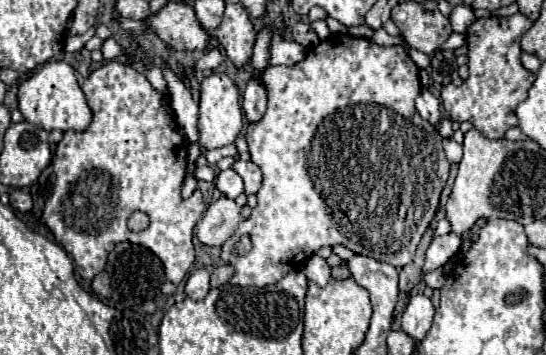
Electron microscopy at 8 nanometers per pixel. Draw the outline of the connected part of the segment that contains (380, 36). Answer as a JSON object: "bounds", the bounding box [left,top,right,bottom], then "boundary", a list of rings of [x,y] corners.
{"bounds":[370,28,404,46],"boundary":[[[384,28],[376,30],[370,40],[374,40],[376,44],[382,44],[382,46],[402,46],[404,44],[404,38],[402,36],[390,36]]]}

